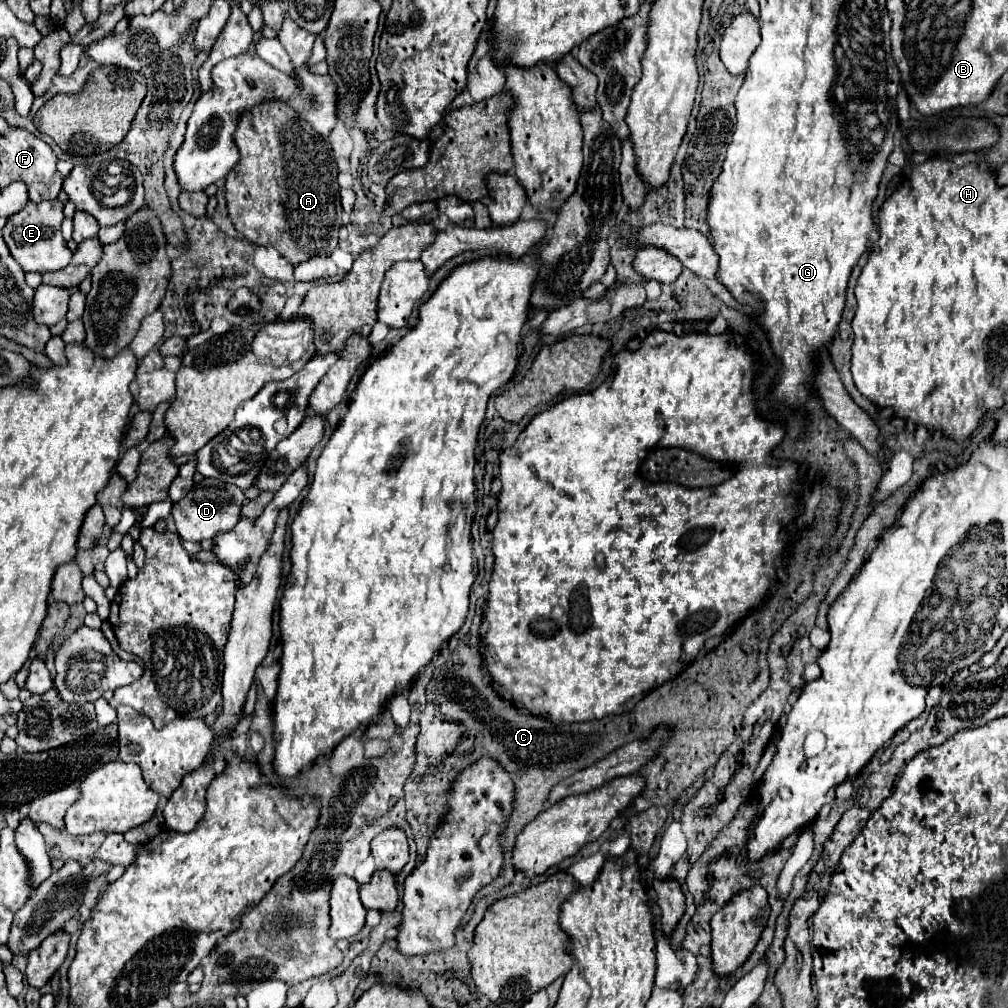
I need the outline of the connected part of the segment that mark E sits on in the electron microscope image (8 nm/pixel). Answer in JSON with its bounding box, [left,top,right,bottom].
[4,200,72,272]

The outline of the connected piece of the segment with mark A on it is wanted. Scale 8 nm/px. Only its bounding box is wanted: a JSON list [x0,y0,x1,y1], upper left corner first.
[226,102,342,266]

